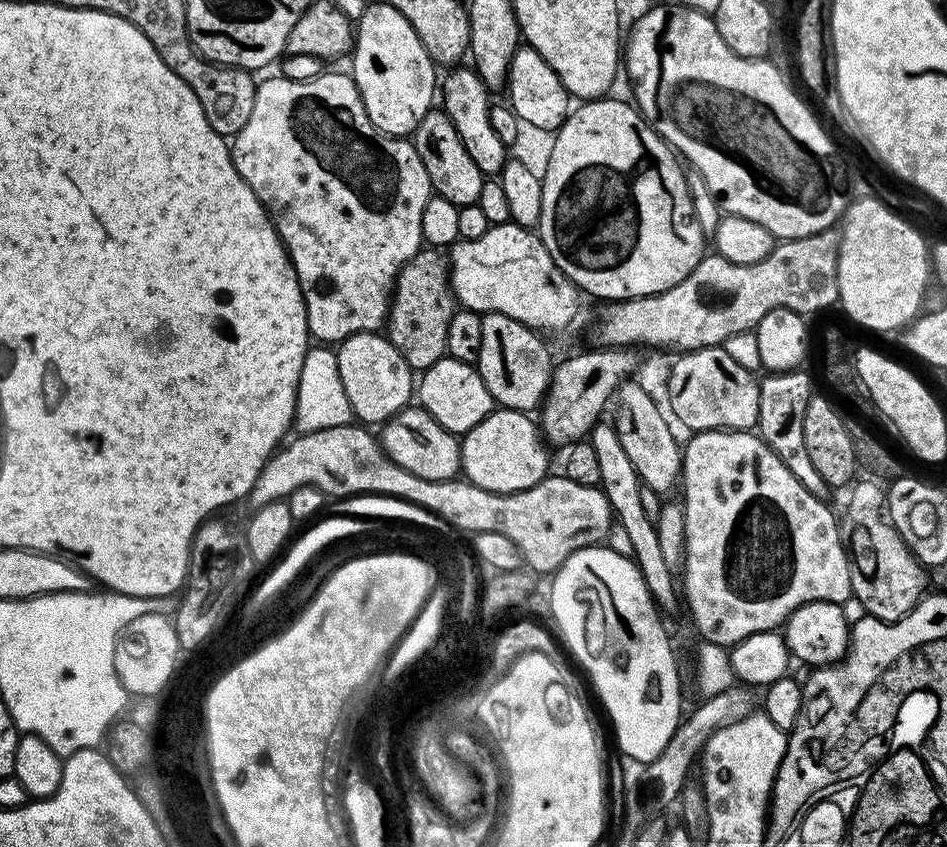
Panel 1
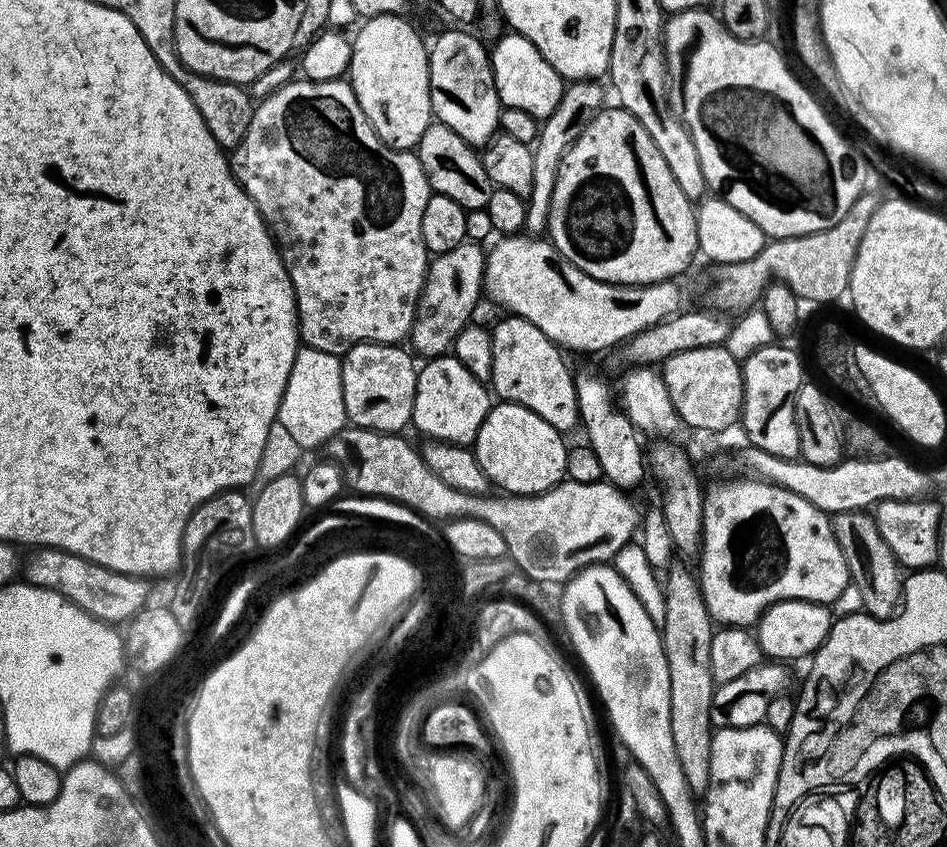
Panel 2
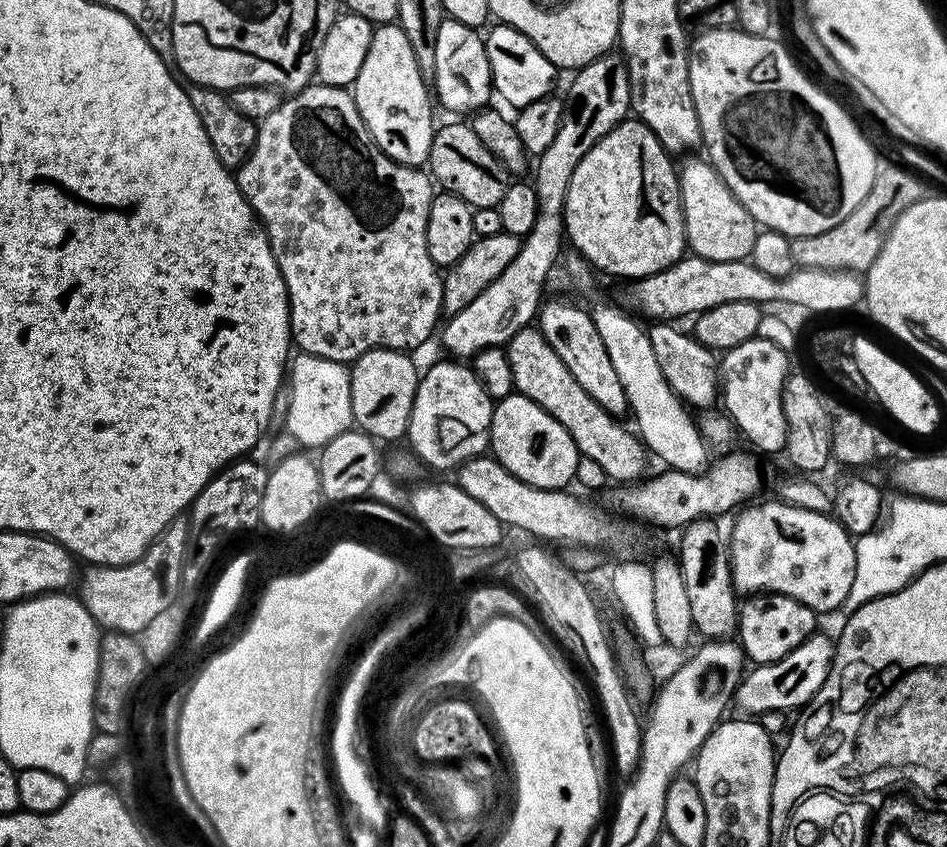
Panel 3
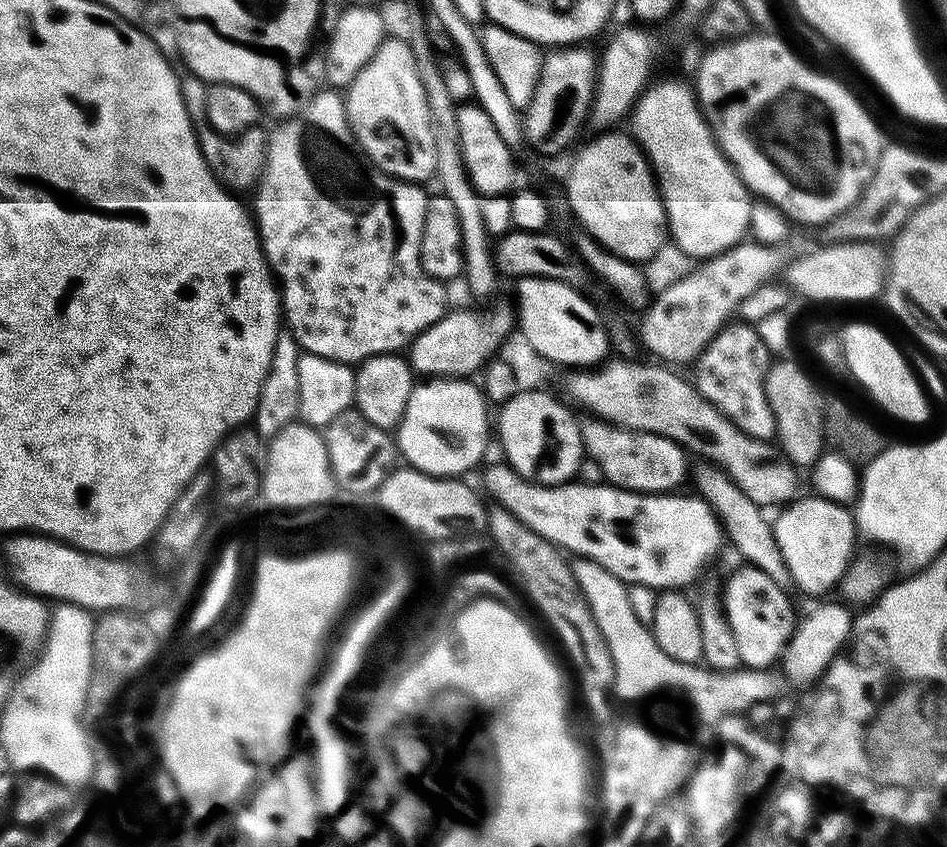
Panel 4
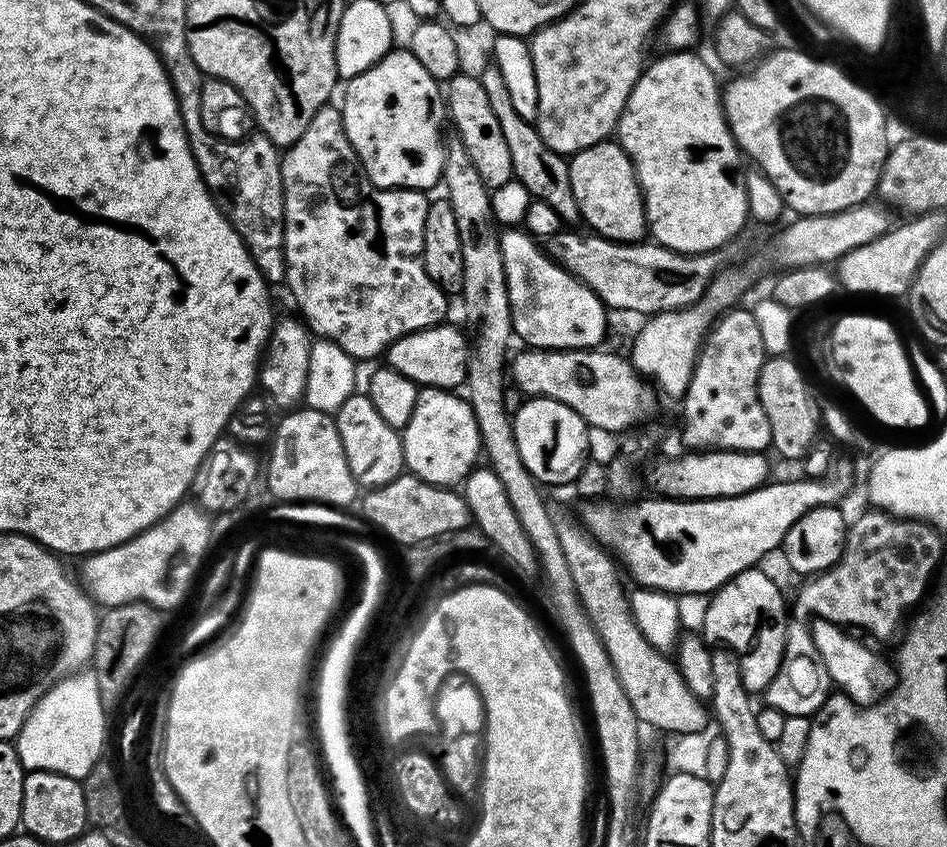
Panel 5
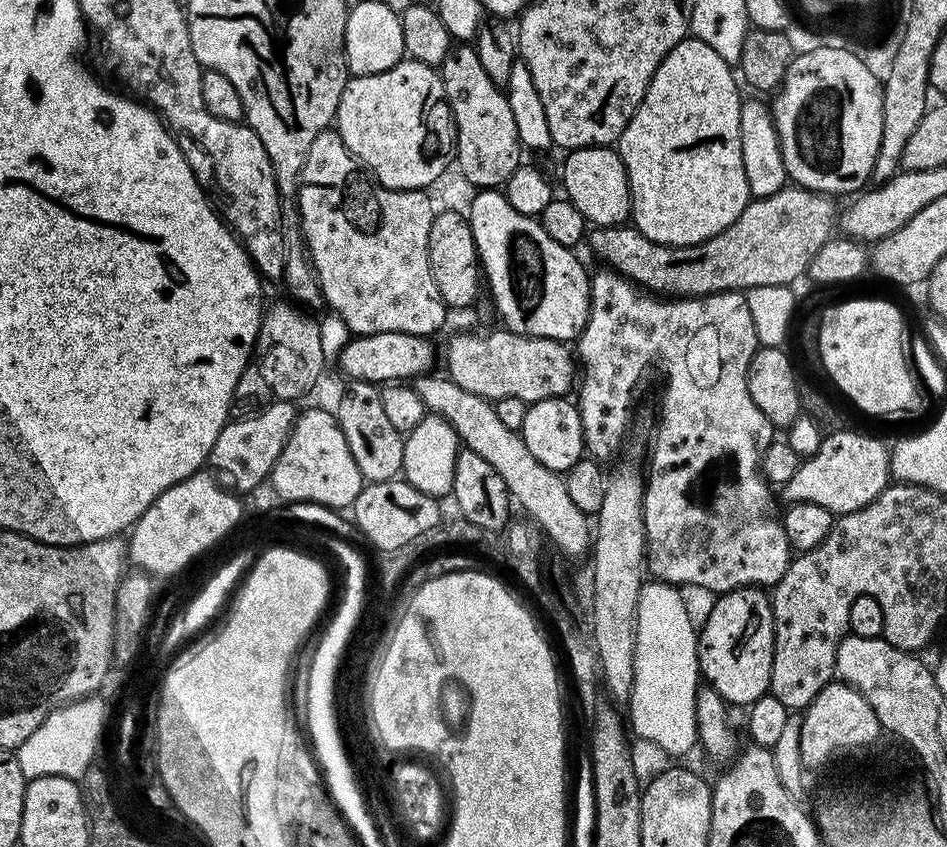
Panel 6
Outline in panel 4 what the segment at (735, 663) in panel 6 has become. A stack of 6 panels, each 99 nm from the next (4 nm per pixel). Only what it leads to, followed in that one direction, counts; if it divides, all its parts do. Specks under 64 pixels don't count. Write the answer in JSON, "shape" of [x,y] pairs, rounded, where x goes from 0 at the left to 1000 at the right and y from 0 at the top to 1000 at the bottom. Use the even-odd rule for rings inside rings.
{"shape":[[[781,668],[762,694],[762,712],[769,727],[781,783],[787,789],[810,790],[826,774],[836,747],[839,745],[843,724],[832,710],[833,700],[823,694],[808,675],[793,668]]]}

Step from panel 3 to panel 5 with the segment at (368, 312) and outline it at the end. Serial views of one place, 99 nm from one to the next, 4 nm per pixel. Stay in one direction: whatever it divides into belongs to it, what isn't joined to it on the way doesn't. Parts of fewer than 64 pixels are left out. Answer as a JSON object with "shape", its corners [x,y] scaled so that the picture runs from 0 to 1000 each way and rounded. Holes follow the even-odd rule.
{"shape":[[[344,125],[340,130],[336,130],[336,135],[332,135],[332,144],[327,144],[327,149],[323,149],[323,158],[319,158],[319,163],[315,163],[315,168],[310,168],[303,175],[303,177],[297,183],[296,187],[296,201],[298,203],[298,224],[300,226],[300,303],[302,305],[302,323],[300,325],[302,332],[302,340],[308,344],[308,349],[313,353],[313,359],[317,362],[316,372],[319,374],[321,383],[324,384],[325,391],[331,398],[339,401],[347,401],[353,404],[357,409],[361,409],[361,413],[365,413],[365,418],[370,418],[373,425],[377,427],[383,427],[383,425],[393,425],[396,420],[404,421],[409,417],[410,410],[415,406],[420,399],[424,399],[429,394],[434,392],[445,392],[447,387],[456,387],[459,383],[466,381],[470,377],[469,373],[473,368],[473,354],[468,340],[465,340],[455,328],[450,323],[448,318],[448,311],[444,303],[444,296],[446,295],[446,281],[448,280],[448,273],[450,272],[450,248],[452,247],[454,236],[447,226],[438,222],[400,222],[395,220],[391,215],[391,210],[384,204],[384,197],[380,194],[380,188],[376,184],[376,178],[371,168],[367,166],[367,159],[363,152],[363,133],[358,126],[351,128],[352,125]]]}

